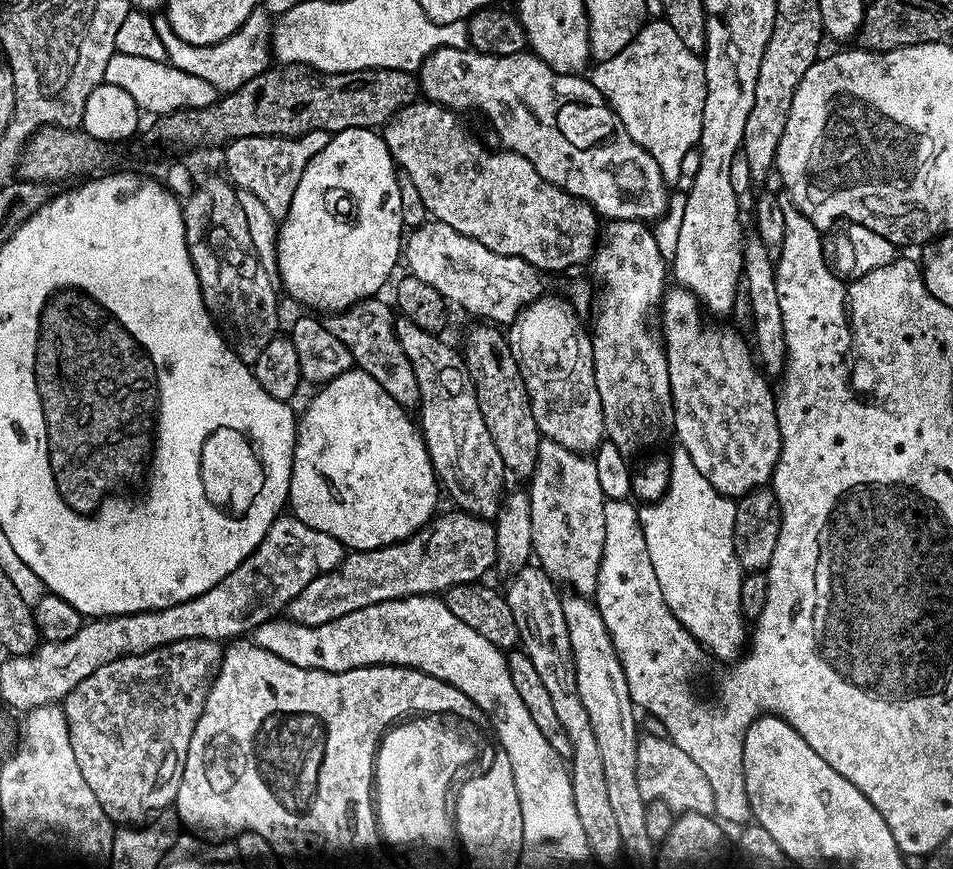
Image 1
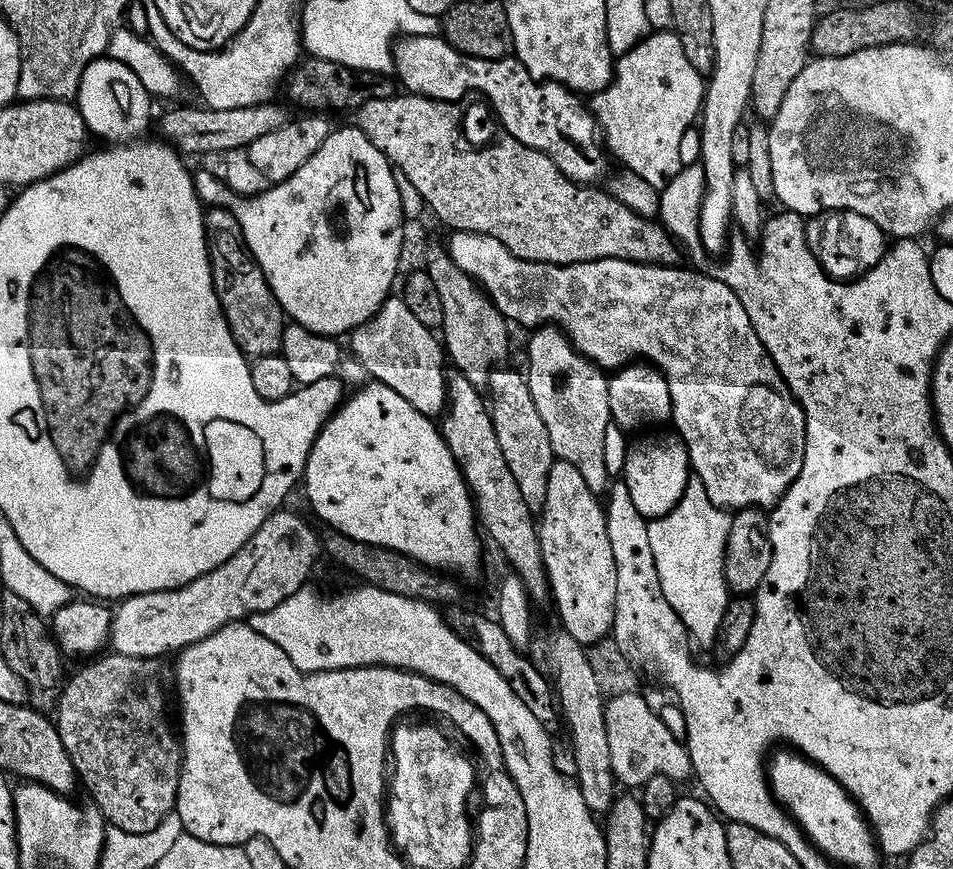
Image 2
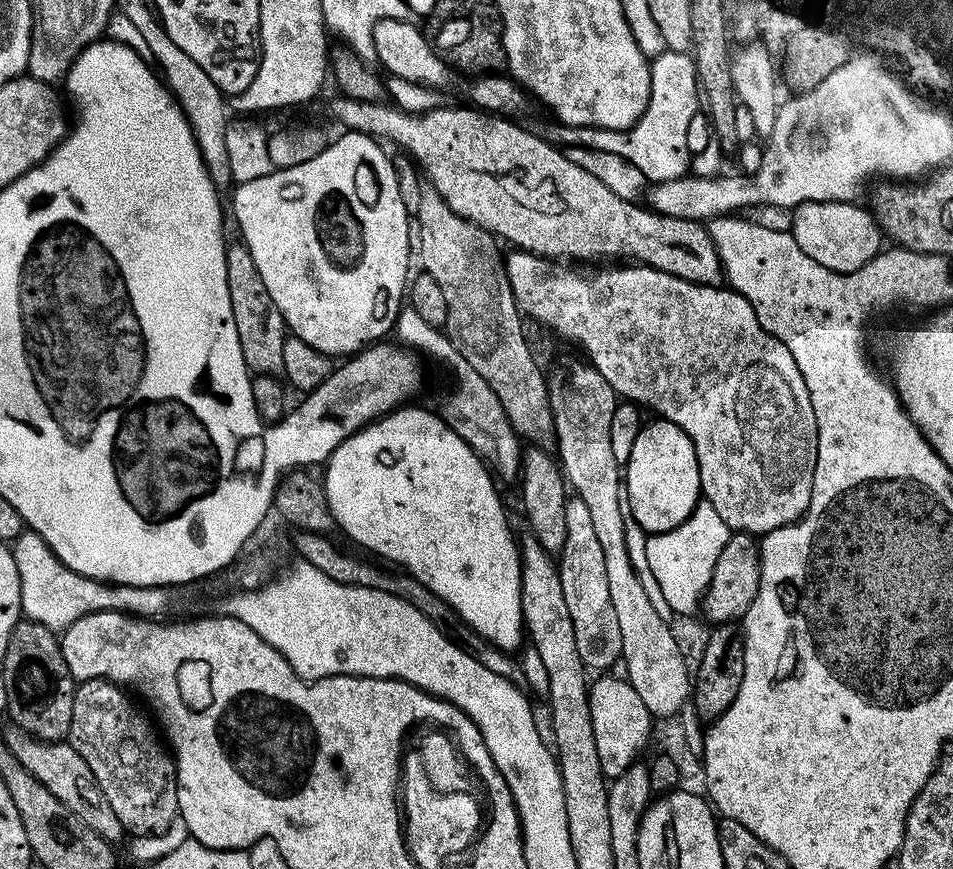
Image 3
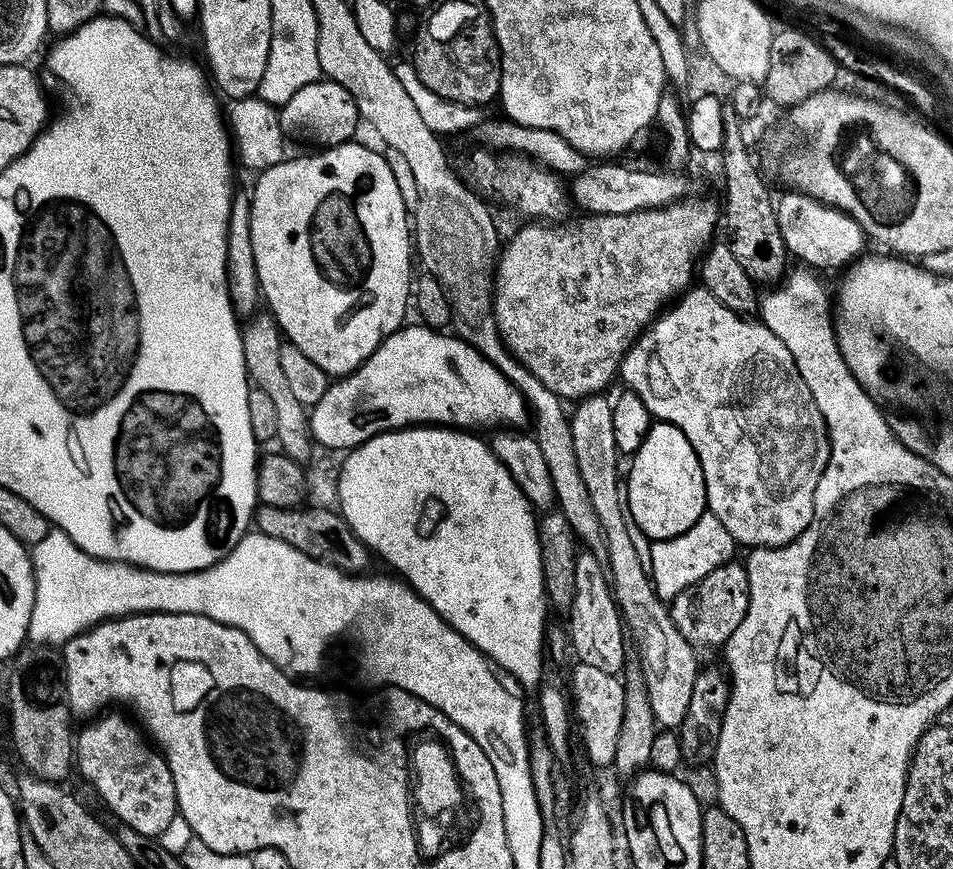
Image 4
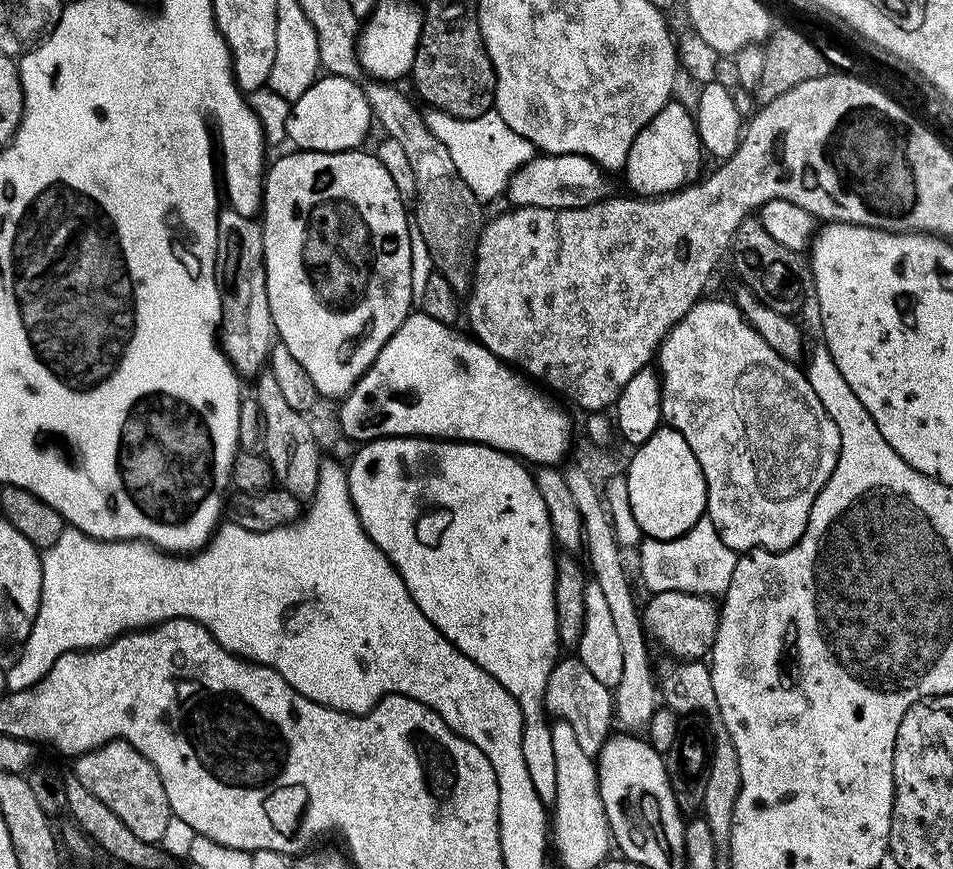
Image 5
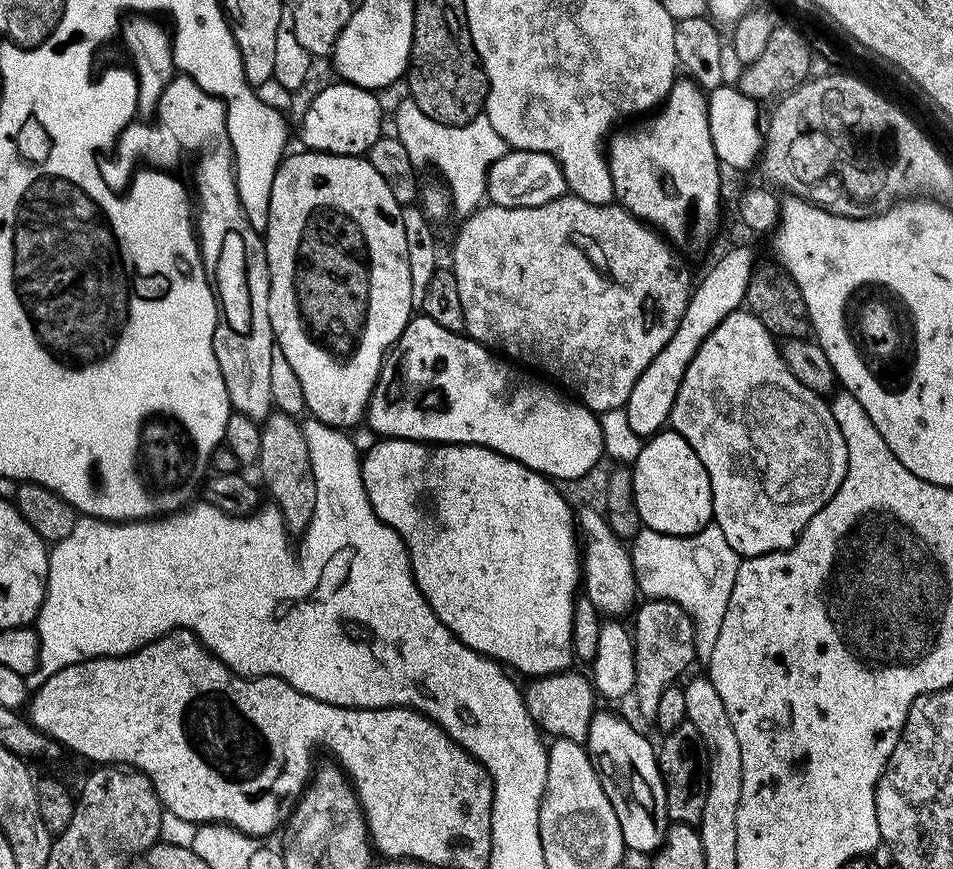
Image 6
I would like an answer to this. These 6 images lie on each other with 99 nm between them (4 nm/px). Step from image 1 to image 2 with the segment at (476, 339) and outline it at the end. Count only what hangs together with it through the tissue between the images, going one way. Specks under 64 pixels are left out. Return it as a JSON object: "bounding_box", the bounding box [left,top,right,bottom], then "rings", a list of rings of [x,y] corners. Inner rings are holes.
{"bounding_box":[486,367,557,514],"rings":[[[497,367],[488,375],[486,392],[490,397],[492,425],[494,434],[498,434],[502,458],[506,458],[510,474],[514,474],[514,482],[518,482],[518,491],[526,501],[526,506],[530,506],[534,514],[539,514],[544,510],[546,486],[550,483],[552,463],[557,458],[550,446],[550,434],[546,434],[546,422],[542,422],[542,414],[538,414],[538,406],[534,406],[525,373],[515,372],[508,367]]]}

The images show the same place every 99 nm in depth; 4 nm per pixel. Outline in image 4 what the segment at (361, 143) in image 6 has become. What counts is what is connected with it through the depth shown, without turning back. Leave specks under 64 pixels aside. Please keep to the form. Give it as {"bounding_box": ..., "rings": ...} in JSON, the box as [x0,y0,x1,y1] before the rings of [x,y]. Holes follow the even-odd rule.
{"bounding_box":[278,78,362,146],"rings":[[[321,78],[310,86],[302,86],[290,102],[279,105],[278,108],[281,130],[285,137],[301,136],[316,146],[335,146],[347,144],[353,139],[356,127],[361,127],[362,121],[358,114],[358,106],[354,106],[354,98],[338,82]]]}

